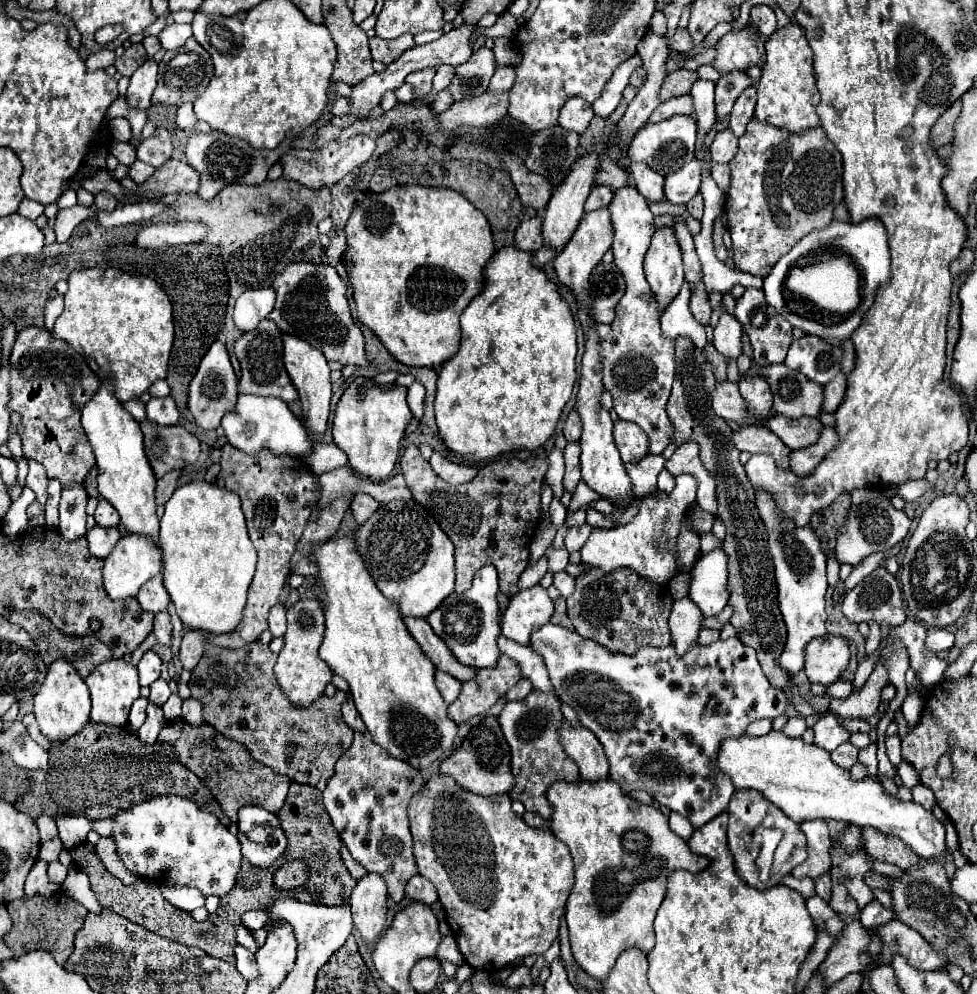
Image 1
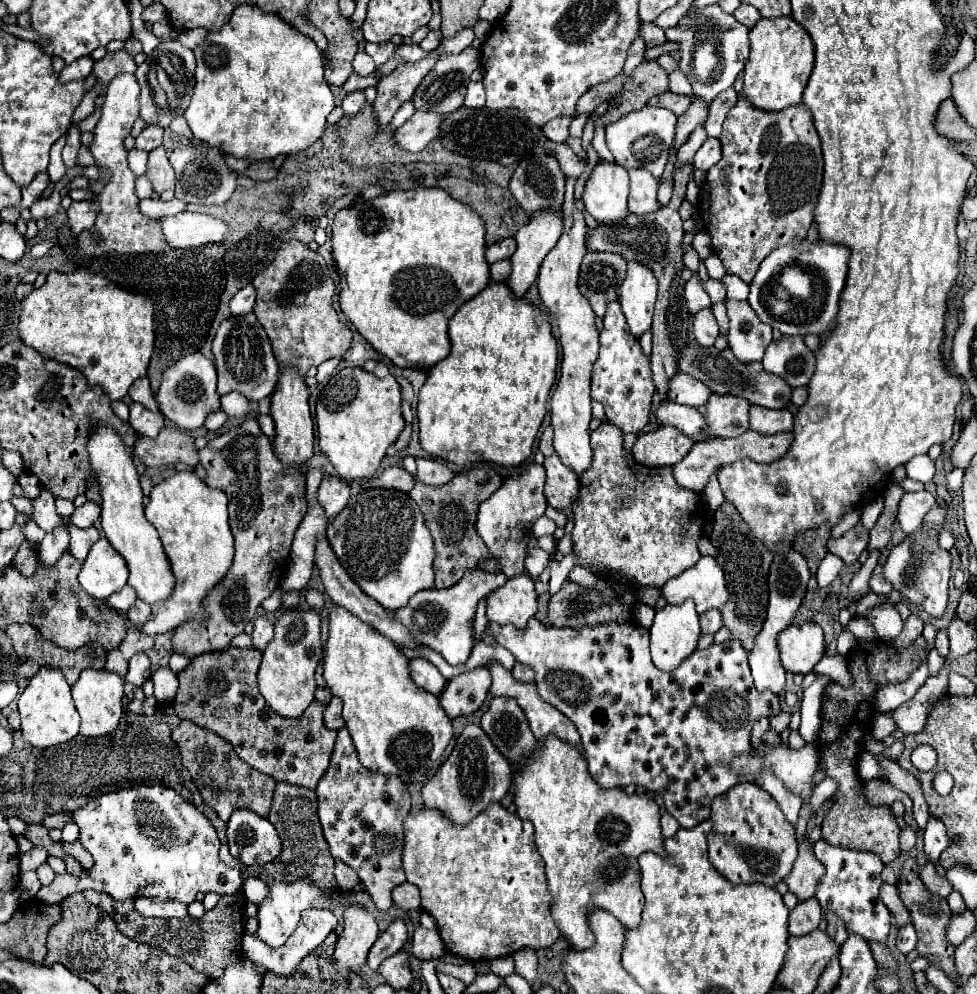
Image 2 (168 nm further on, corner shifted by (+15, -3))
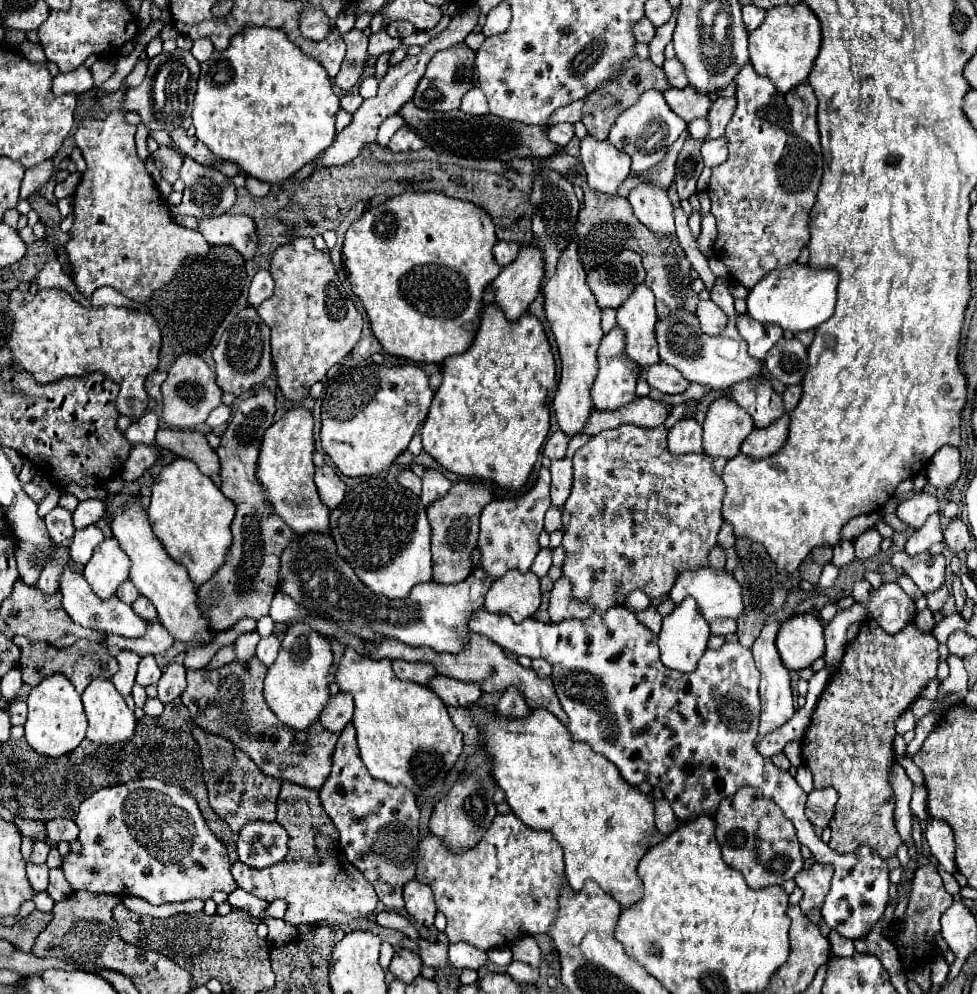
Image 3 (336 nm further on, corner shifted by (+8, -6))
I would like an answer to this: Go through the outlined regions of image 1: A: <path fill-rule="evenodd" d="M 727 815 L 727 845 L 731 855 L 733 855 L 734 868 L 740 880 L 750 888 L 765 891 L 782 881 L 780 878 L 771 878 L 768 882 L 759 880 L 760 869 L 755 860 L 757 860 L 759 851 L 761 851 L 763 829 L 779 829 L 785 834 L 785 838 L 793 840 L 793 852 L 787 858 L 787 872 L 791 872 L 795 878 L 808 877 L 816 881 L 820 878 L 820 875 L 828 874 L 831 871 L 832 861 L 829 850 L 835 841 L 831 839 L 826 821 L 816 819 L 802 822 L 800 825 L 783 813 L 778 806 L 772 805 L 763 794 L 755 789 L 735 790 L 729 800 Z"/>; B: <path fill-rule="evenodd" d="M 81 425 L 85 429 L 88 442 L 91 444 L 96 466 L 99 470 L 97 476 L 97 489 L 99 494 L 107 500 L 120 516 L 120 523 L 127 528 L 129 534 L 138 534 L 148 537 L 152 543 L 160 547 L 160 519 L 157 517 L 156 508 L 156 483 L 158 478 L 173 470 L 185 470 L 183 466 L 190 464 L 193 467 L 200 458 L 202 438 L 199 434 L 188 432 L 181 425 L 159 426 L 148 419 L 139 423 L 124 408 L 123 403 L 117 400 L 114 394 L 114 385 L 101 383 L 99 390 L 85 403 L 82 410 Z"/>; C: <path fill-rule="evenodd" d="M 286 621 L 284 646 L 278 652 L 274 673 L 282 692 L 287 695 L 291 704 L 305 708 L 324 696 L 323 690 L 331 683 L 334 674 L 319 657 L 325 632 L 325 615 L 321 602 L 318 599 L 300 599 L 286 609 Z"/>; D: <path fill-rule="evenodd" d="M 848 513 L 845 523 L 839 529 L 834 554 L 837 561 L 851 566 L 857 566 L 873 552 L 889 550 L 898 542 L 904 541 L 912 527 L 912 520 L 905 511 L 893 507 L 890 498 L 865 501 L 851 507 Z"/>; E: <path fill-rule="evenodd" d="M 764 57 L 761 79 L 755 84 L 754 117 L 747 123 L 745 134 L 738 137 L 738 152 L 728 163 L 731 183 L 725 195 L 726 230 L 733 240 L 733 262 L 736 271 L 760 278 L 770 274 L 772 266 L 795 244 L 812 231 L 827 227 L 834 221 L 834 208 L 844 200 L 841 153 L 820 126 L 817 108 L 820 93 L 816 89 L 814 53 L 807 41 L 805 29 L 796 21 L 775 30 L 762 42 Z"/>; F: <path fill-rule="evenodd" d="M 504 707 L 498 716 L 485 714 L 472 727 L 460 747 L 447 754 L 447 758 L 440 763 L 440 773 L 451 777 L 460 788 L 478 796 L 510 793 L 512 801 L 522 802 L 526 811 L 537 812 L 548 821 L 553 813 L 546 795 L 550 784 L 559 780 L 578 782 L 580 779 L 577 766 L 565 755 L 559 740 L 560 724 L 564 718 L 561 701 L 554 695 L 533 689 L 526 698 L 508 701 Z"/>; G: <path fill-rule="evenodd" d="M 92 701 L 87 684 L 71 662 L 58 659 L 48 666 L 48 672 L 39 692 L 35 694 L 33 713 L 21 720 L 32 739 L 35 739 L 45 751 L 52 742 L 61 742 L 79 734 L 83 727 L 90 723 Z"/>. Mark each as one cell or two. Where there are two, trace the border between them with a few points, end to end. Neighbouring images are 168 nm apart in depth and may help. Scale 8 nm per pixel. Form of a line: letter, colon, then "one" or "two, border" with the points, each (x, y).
A: two, border (800, 825), (799, 827), (806, 839), (807, 855), (790, 871)
B: two, border (140, 423), (139, 427), (143, 434), (143, 450), (156, 479)
C: one
D: one
E: two, border (754, 117), (778, 128), (785, 128), (789, 132), (800, 132), (803, 129), (819, 126)
F: two, border (497, 716), (496, 719), (509, 747), (510, 769), (514, 775), (515, 783), (510, 793)
G: two, border (32, 713), (39, 730), (50, 743)

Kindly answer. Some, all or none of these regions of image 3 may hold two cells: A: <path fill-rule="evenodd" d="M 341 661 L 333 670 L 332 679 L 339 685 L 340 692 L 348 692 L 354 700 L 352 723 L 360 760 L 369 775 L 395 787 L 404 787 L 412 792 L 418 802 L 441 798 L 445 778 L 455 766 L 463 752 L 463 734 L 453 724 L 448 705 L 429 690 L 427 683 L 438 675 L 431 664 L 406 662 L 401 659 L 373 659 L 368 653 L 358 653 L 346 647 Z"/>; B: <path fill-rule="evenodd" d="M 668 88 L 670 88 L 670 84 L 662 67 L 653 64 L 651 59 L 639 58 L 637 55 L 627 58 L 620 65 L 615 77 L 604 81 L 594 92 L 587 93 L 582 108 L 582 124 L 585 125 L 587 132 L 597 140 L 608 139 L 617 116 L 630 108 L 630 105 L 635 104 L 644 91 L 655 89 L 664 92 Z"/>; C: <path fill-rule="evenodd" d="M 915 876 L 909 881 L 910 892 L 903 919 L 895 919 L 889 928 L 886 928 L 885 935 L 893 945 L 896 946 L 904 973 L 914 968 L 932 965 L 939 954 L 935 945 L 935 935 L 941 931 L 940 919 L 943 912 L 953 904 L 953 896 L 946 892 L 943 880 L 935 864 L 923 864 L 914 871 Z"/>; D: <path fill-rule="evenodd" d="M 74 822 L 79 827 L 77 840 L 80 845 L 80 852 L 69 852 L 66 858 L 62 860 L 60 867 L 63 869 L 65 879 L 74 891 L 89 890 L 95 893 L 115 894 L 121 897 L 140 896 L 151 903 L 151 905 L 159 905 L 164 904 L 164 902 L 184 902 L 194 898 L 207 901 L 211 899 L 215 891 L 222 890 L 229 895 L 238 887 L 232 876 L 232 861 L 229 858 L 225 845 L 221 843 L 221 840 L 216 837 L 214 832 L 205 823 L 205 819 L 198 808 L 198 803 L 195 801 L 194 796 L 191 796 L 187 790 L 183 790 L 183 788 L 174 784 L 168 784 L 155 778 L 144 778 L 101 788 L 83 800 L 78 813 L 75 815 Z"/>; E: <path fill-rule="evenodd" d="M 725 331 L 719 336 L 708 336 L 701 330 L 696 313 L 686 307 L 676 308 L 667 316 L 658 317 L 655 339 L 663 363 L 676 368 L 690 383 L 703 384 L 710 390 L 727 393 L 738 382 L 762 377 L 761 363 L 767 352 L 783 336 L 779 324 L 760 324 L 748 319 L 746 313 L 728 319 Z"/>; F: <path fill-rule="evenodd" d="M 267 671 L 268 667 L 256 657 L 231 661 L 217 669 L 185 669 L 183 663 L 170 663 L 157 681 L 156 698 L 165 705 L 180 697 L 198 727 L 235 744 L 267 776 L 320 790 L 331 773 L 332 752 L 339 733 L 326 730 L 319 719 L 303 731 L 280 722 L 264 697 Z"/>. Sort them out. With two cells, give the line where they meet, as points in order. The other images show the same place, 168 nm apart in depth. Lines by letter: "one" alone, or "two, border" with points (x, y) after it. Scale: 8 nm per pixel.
A: two, border (391, 659), (392, 671), (398, 677), (426, 686)
B: one
C: one
D: one
E: two, border (738, 315), (736, 317), (736, 328), (746, 344), (747, 352), (762, 361)
F: two, border (186, 669), (186, 685), (180, 696)

